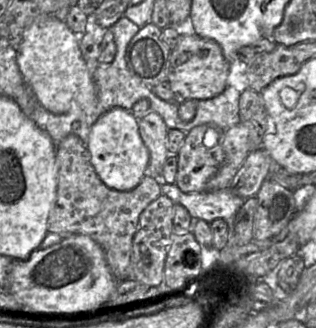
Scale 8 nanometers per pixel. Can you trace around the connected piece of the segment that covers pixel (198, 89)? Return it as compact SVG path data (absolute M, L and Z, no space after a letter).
M180 35L177 47L171 52L167 81L170 88L183 100L209 99L228 86L230 64L221 46L214 40L194 35Z

